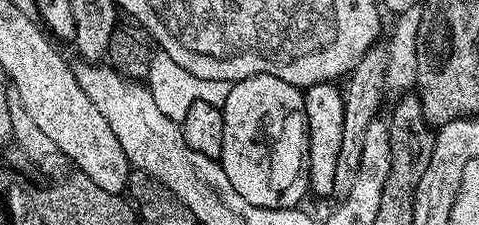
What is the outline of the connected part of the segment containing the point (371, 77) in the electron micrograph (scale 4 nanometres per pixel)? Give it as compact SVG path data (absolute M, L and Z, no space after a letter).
M376 45L361 57L349 78L346 80L347 87L342 88L343 100L345 101L345 126L341 128L341 153L337 157L337 173L333 177L335 195L342 197L353 189L353 181L357 178L357 168L361 165L361 148L365 142L365 133L369 125L380 114L379 105L385 92L387 65L387 52L382 46Z

